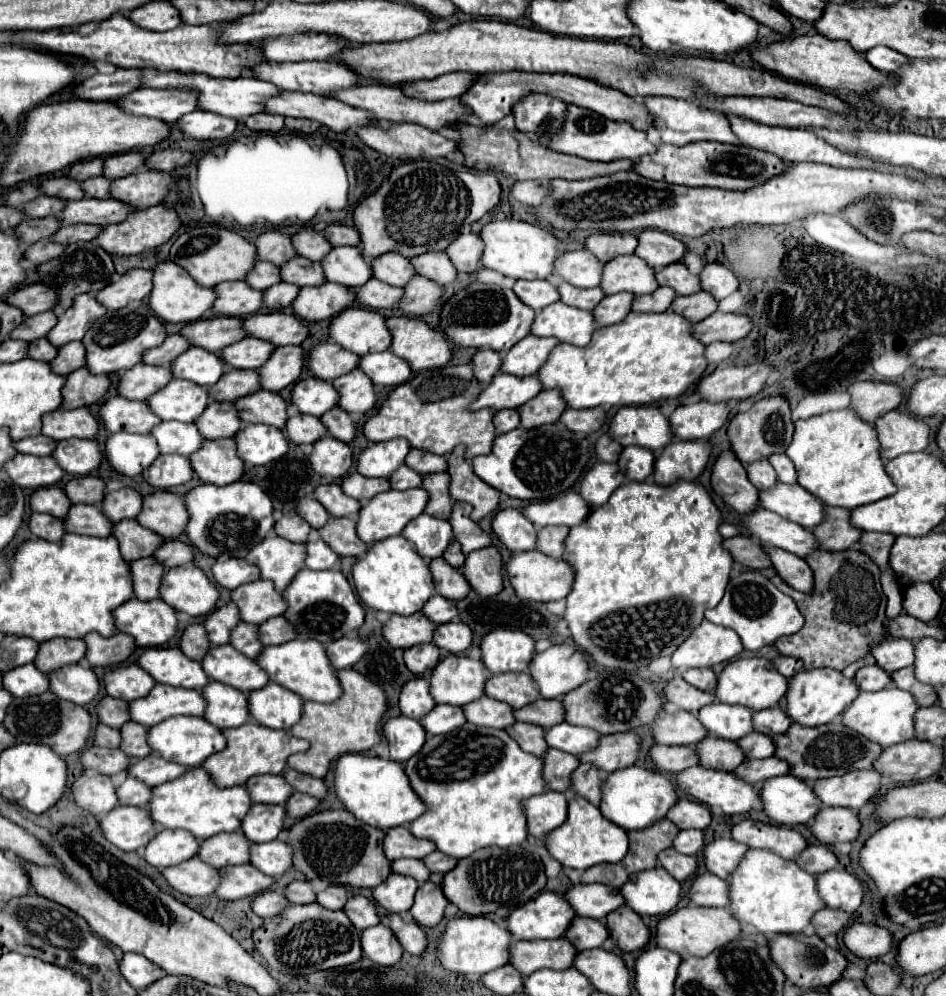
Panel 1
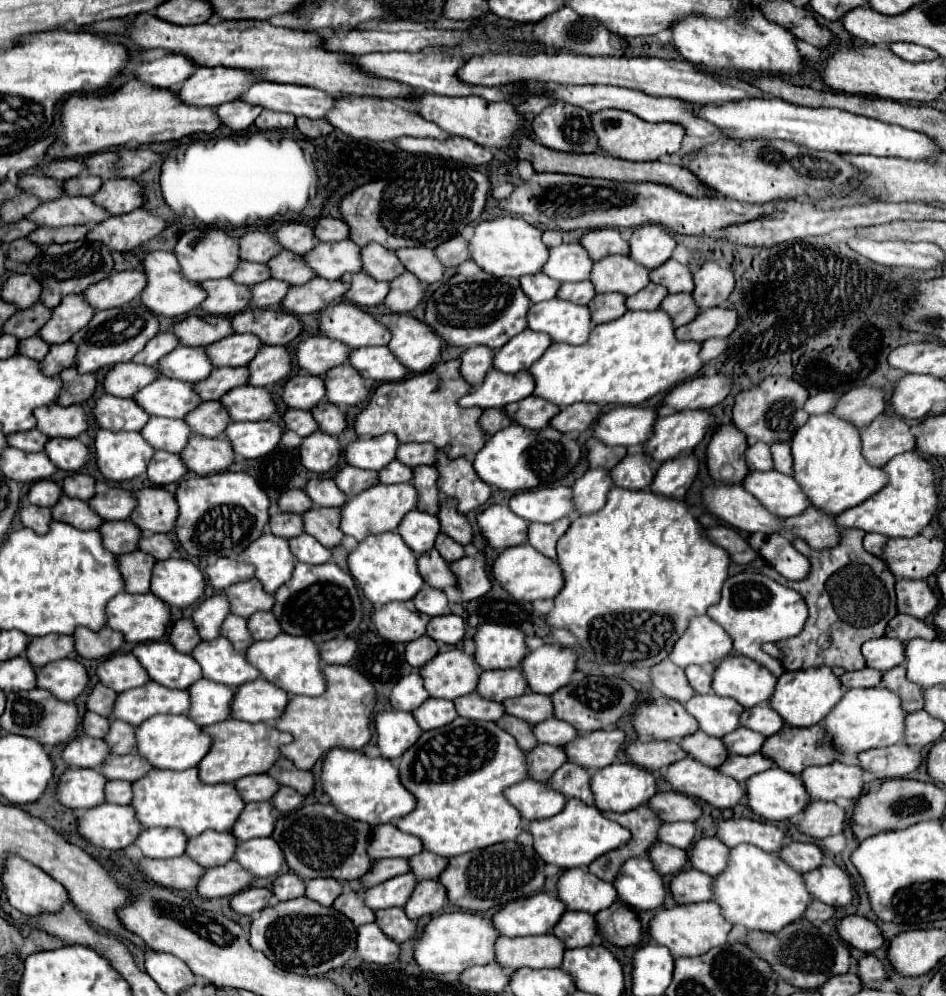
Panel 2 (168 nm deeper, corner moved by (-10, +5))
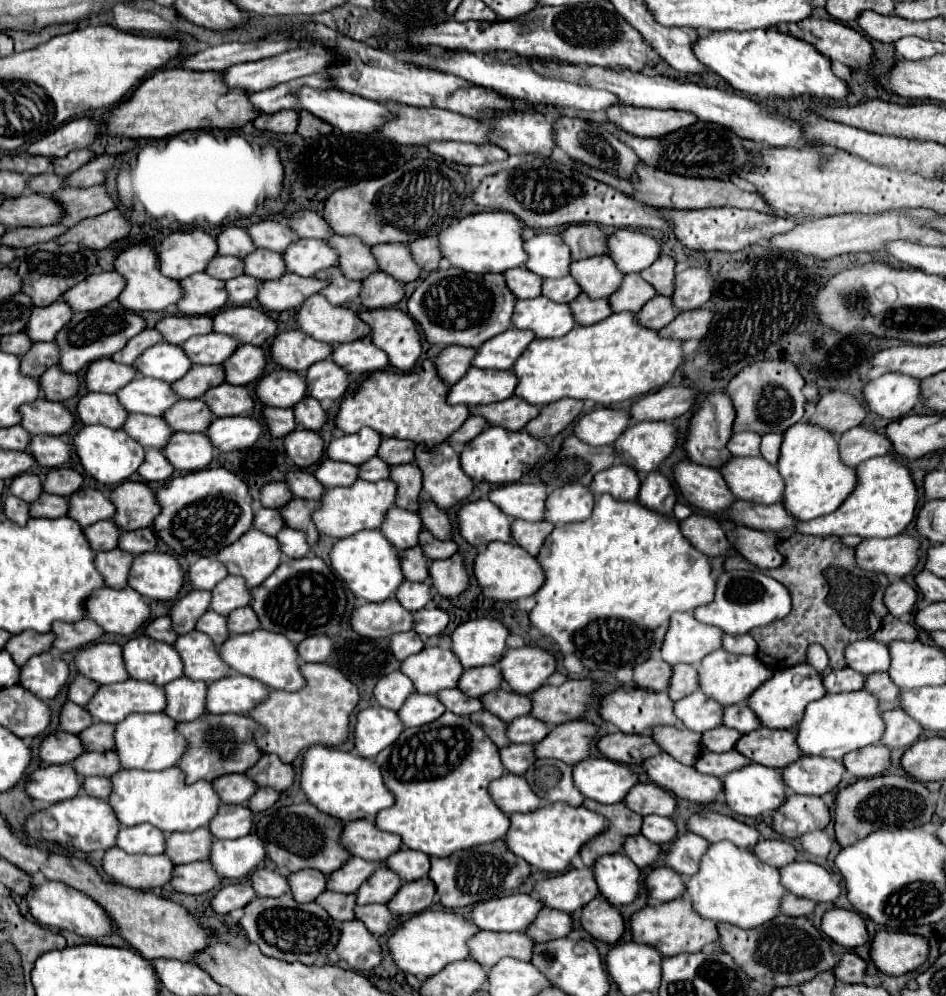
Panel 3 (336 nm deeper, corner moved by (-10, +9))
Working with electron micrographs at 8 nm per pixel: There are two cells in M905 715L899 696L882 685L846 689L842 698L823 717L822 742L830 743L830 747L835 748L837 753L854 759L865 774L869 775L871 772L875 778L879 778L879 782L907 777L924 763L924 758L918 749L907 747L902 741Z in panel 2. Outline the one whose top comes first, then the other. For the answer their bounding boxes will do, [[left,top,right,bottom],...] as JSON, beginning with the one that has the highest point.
[[822,685,905,759],[854,741,924,782]]

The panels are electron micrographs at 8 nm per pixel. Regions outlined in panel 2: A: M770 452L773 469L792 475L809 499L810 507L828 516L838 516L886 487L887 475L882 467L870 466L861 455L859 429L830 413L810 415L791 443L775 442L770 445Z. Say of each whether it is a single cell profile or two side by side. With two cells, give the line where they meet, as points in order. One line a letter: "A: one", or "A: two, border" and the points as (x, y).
A: two, border (790, 443), (792, 459), (792, 474)

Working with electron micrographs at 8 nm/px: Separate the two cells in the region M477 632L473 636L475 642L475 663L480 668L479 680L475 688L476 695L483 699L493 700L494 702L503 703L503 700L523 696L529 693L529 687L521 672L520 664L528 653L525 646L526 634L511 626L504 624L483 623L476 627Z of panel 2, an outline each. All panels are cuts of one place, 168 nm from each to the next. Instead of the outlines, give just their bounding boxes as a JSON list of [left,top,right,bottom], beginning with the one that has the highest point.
[[472,623,528,671],[475,667,529,703]]

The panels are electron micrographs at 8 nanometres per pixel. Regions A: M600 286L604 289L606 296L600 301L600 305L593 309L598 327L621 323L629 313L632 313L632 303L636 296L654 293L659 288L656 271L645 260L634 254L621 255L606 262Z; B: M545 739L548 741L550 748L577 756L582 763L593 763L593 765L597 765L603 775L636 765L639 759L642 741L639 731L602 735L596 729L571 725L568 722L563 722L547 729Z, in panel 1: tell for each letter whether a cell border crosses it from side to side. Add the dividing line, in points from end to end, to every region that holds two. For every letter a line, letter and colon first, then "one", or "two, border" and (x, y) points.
A: two, border (636, 295), (632, 292), (621, 291), (606, 296)
B: two, border (602, 735), (598, 740), (597, 746), (592, 751), (585, 752), (579, 757)

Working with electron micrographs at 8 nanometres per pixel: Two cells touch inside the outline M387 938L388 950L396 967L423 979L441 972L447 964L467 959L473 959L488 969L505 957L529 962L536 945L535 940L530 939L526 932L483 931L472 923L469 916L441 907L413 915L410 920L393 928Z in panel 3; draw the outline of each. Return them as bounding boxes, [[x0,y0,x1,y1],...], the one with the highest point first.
[[387,908,479,979],[467,930,535,969]]

